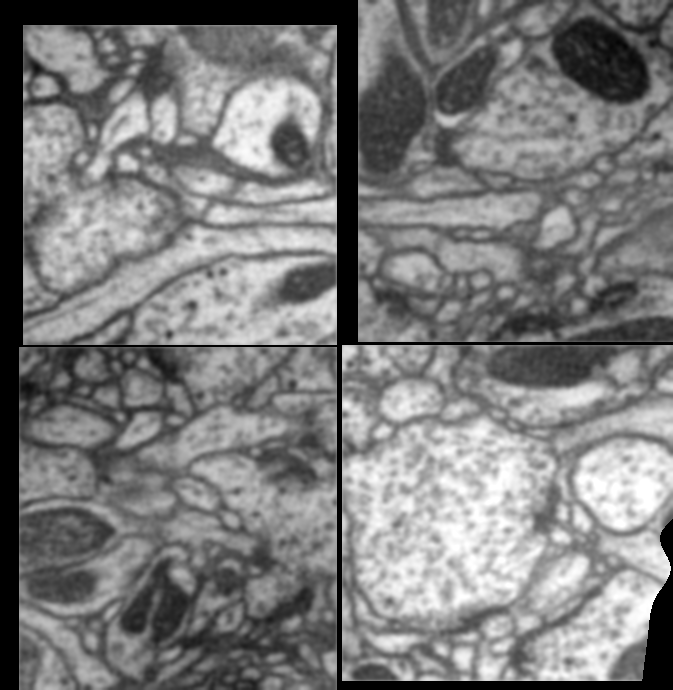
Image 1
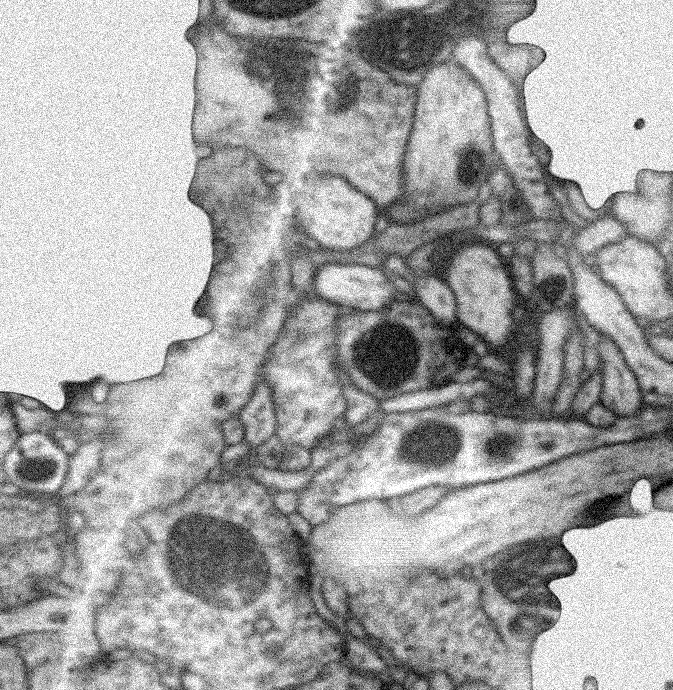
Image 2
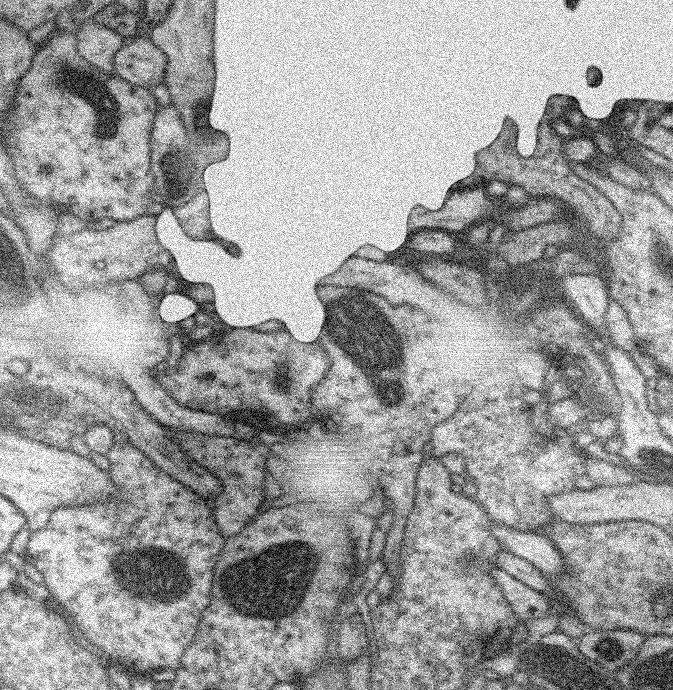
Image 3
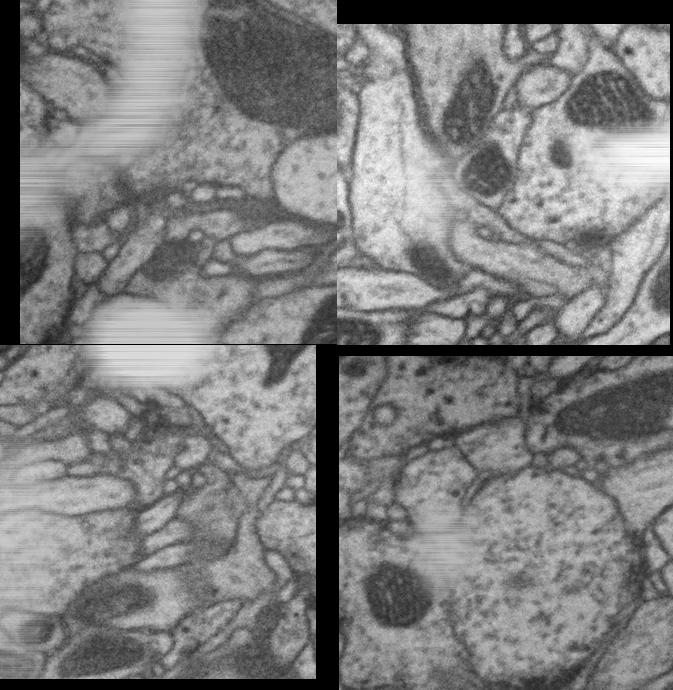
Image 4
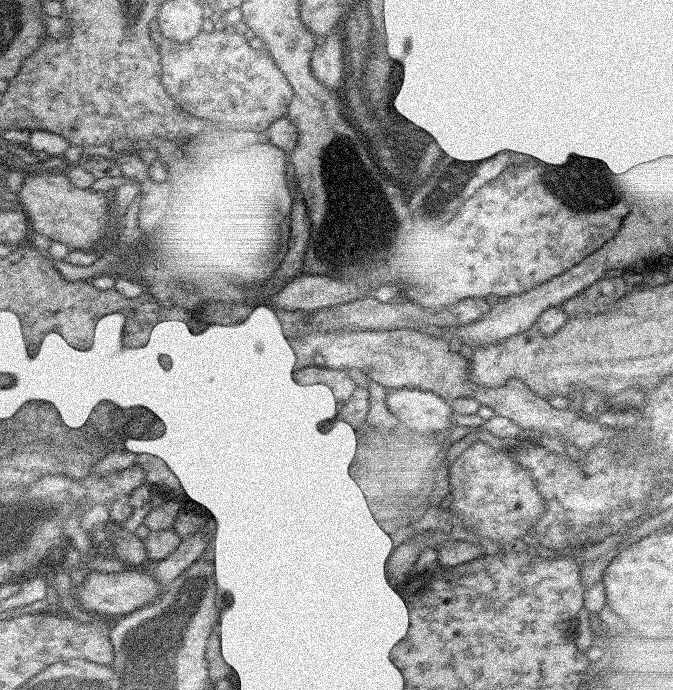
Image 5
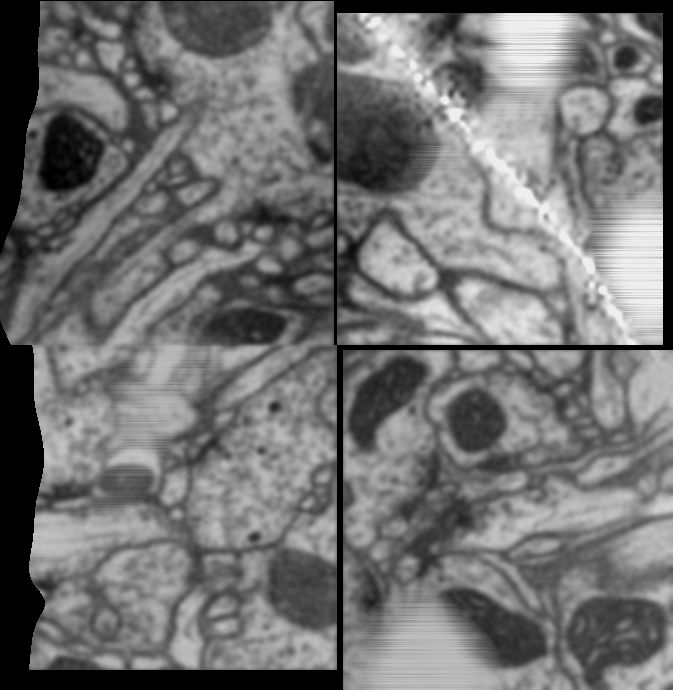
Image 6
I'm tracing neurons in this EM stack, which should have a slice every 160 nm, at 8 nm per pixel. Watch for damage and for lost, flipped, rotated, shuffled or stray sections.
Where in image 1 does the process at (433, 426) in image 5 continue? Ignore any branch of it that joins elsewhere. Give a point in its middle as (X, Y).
(417, 270)

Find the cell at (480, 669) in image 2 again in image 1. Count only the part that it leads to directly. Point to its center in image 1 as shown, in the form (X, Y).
(311, 526)

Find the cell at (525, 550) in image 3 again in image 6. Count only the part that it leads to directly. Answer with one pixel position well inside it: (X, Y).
(188, 644)

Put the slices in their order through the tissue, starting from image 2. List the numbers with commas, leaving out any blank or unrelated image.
2, 6, 3, 4, 1, 5

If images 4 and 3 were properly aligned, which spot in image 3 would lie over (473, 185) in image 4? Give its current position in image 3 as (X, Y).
(196, 161)

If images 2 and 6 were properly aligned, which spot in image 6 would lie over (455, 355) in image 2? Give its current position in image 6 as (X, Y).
(540, 414)

